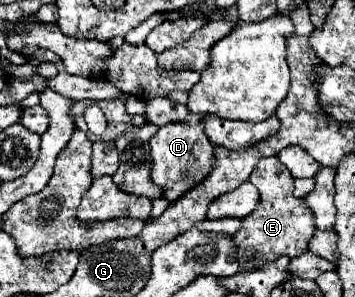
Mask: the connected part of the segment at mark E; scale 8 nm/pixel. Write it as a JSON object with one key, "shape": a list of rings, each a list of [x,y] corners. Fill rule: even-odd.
{"shape":[[[265,157],[257,163],[249,181],[259,189],[261,199],[251,215],[243,219],[243,227],[233,235],[239,247],[239,267],[241,271],[257,269],[267,261],[275,261],[281,255],[297,257],[307,251],[307,241],[315,233],[313,213],[303,199],[293,197],[293,177],[279,163],[277,157]]]}

